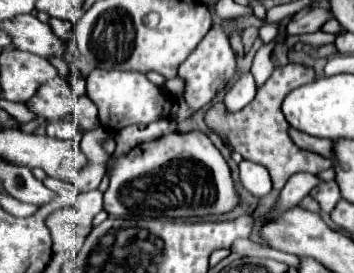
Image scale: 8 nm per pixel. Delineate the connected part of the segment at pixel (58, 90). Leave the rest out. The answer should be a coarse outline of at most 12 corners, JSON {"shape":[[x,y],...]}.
{"shape":[[66,79],[42,85],[28,101],[46,121],[72,113],[74,95]]}

